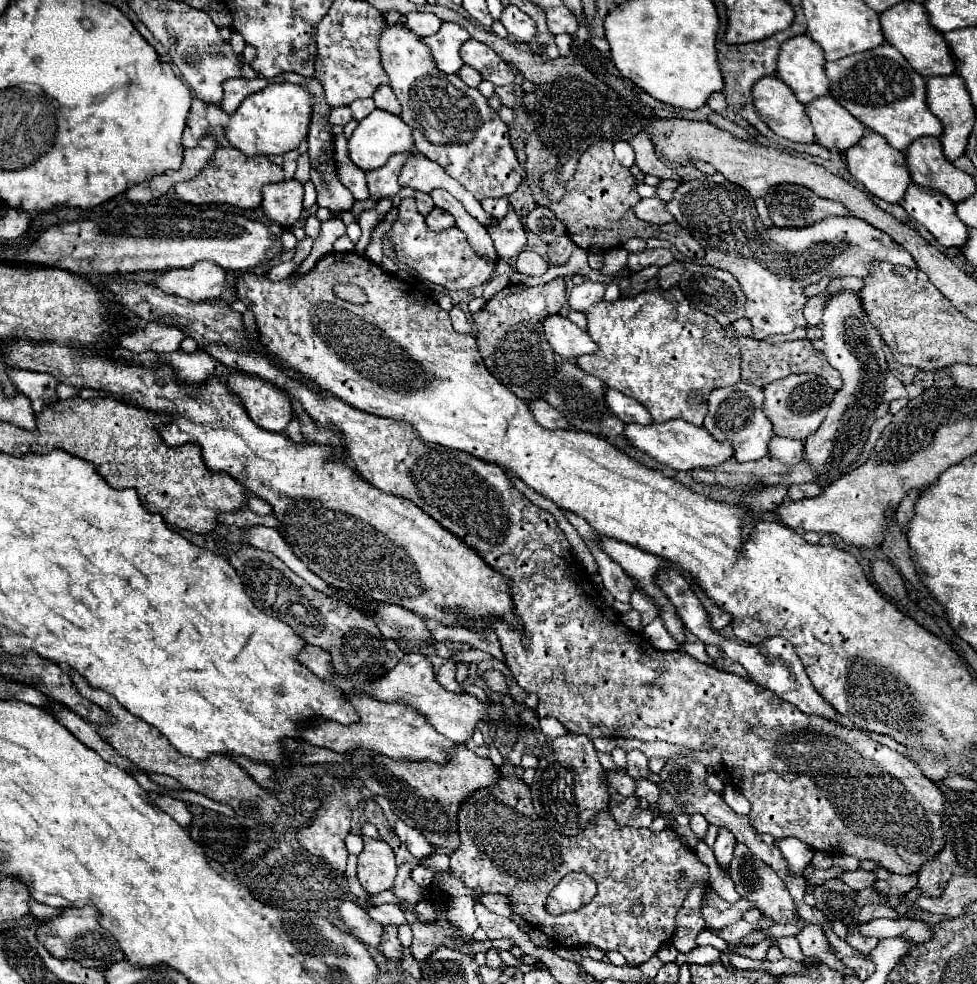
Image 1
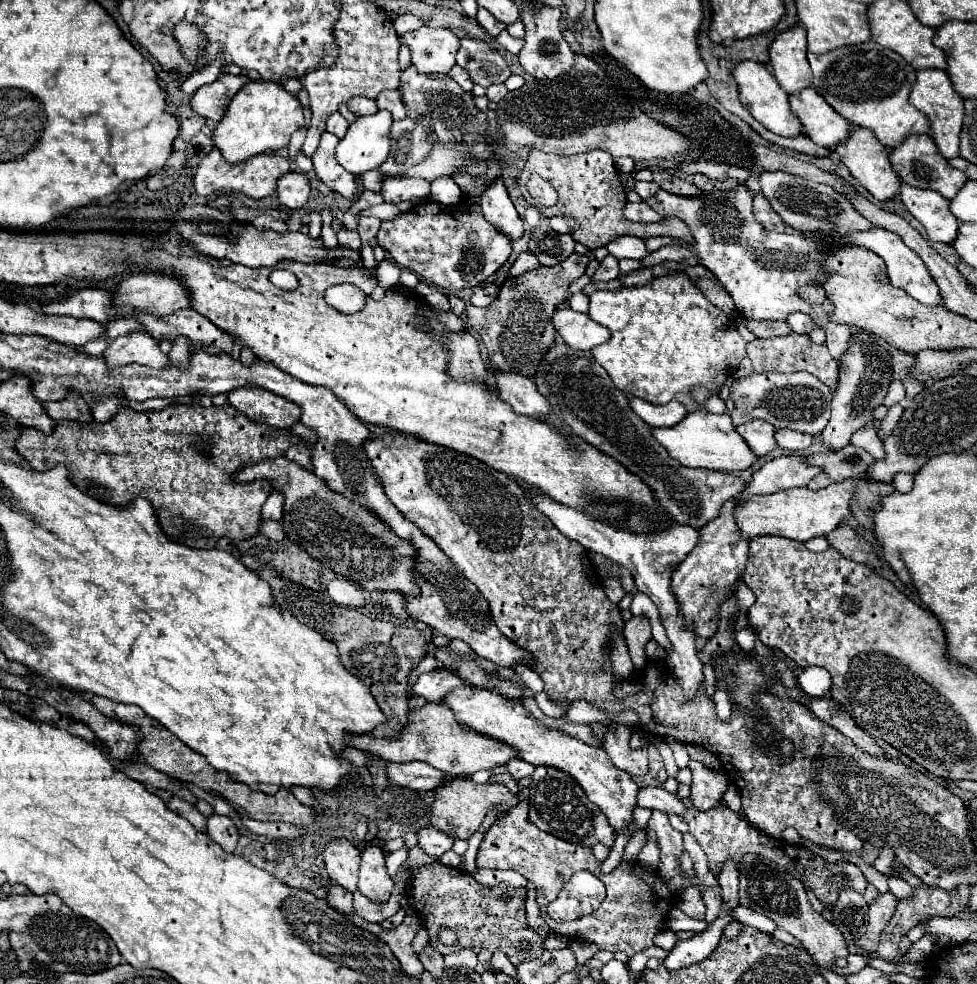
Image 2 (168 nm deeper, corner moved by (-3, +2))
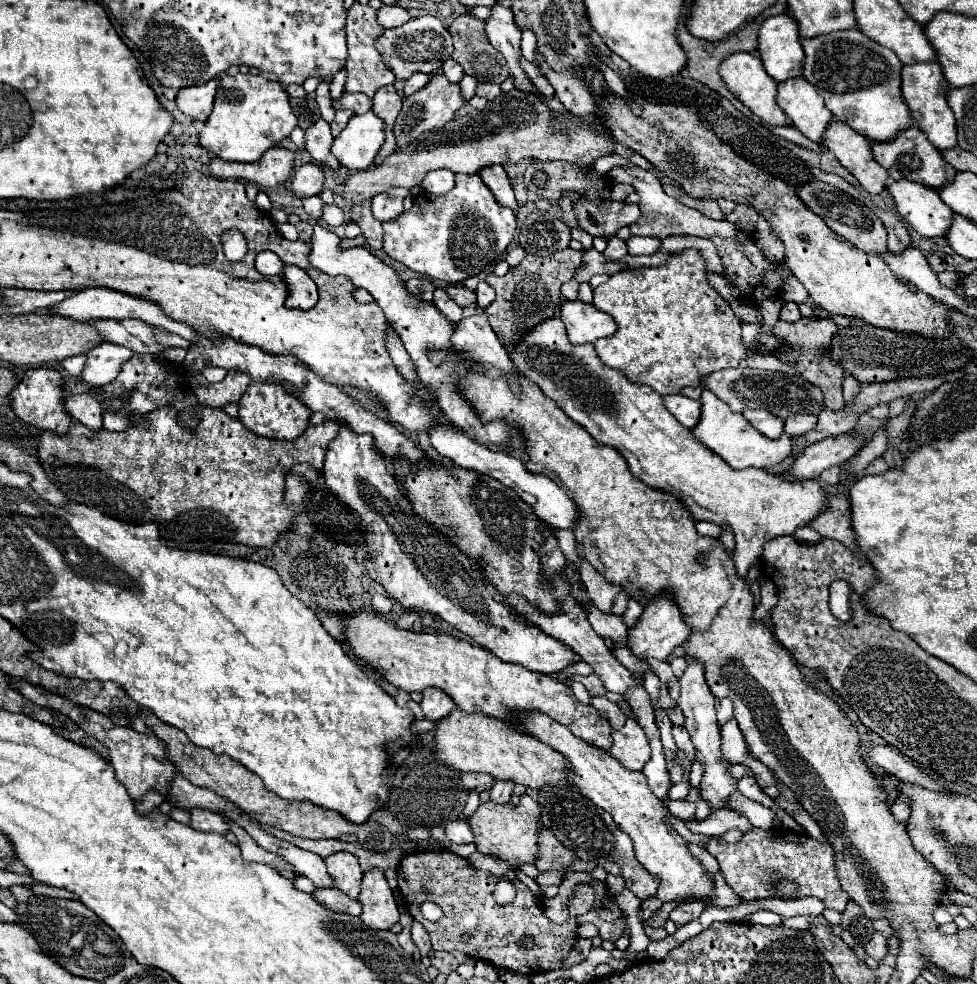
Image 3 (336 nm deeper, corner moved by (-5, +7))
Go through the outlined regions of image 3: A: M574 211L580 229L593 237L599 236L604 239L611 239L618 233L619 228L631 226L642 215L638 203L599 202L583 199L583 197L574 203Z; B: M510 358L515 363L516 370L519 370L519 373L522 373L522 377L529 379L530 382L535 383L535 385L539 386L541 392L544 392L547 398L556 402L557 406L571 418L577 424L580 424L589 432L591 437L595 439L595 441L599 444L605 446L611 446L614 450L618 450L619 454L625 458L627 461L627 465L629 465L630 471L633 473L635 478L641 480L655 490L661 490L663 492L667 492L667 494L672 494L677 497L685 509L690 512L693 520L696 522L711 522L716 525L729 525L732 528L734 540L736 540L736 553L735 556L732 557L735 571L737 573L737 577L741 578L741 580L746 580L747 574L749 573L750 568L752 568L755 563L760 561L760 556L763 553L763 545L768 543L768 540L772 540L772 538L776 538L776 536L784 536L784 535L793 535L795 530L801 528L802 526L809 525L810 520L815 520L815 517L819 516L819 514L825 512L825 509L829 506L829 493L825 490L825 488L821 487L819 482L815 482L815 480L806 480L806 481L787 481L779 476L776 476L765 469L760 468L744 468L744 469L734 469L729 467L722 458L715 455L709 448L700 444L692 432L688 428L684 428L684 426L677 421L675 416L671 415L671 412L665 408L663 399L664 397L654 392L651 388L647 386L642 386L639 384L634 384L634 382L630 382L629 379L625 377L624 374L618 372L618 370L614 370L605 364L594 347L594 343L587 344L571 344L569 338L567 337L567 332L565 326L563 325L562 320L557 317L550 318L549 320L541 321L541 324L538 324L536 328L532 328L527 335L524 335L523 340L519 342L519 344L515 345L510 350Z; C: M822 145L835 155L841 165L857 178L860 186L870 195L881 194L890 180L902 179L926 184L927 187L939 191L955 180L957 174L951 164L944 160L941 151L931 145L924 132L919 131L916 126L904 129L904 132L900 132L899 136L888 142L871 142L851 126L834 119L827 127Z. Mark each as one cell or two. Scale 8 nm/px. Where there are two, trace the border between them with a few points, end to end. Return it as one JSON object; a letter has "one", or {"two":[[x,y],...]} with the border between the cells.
{"A":"one","B":"one","C":{"two":[[871,142],[871,154],[887,170],[889,180]]}}

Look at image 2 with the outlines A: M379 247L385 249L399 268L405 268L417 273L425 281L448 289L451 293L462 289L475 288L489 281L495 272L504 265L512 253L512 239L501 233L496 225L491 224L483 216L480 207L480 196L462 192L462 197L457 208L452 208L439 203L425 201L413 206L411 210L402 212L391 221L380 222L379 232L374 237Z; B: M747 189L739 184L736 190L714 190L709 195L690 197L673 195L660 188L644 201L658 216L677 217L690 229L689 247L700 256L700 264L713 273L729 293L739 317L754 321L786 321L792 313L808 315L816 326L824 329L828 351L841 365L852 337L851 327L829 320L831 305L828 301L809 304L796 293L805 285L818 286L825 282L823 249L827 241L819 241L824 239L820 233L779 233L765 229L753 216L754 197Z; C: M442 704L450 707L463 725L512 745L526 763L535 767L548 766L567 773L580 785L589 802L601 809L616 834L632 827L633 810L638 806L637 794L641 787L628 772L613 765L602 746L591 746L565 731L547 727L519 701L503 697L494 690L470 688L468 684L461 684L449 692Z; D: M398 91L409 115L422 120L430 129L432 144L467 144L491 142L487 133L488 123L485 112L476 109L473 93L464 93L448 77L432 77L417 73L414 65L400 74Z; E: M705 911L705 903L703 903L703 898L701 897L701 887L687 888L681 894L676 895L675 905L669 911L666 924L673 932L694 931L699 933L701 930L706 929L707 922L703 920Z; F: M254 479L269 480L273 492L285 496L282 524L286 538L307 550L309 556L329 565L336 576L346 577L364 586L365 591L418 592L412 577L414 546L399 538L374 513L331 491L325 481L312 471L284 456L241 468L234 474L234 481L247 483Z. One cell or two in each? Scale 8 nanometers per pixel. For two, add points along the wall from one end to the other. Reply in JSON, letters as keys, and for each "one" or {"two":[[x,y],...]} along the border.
{"A":"one","B":"one","C":"one","D":"one","E":{"two":[[675,905],[692,918],[702,920]]},"F":"one"}

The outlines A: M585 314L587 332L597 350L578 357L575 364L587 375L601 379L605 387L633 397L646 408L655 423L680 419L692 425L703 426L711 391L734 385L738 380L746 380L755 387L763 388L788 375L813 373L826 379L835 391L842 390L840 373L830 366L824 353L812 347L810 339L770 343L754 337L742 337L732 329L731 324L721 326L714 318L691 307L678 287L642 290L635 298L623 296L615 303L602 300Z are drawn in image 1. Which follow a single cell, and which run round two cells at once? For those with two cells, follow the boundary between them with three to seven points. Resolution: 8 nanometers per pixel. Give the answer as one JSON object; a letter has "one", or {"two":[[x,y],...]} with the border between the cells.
{"A":{"two":[[722,326],[722,331],[738,348],[741,379]]}}

